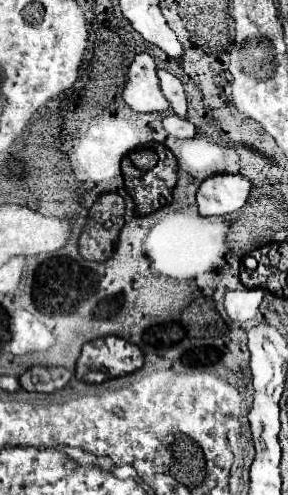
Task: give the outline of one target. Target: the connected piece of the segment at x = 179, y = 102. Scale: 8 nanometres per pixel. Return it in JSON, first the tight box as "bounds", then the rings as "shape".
{"bounds":[158,71,186,117],"shape":[[[158,71],[158,77],[160,77],[160,87],[162,87],[162,93],[164,97],[170,101],[170,107],[172,111],[178,115],[178,117],[186,117],[186,93],[184,93],[184,87],[180,83],[178,77],[174,77],[172,73],[168,71]]]}

